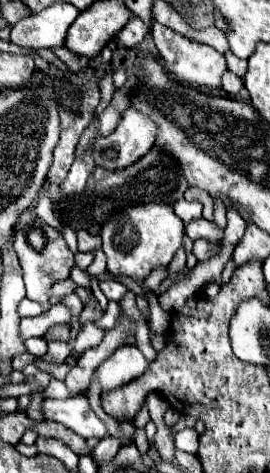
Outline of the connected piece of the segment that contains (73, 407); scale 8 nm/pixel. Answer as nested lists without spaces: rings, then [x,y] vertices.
[[[84,394],[66,398],[66,400],[44,398],[42,412],[44,412],[46,420],[60,422],[86,440],[88,438],[104,438],[108,434],[102,420],[92,412],[88,398]]]

